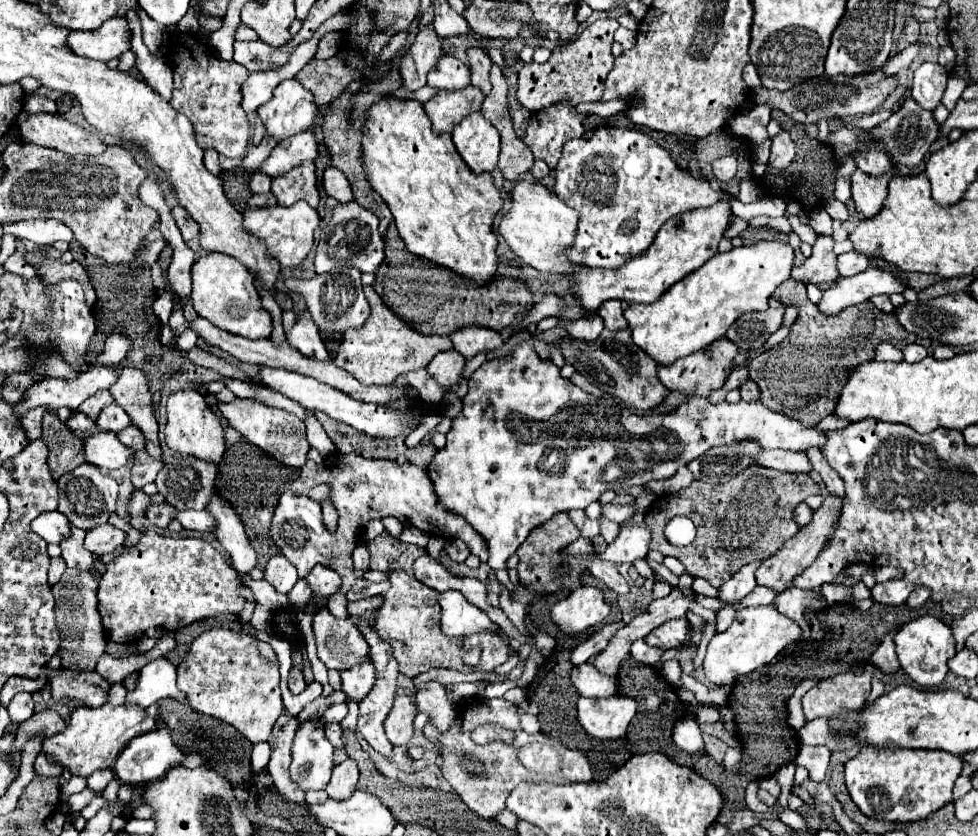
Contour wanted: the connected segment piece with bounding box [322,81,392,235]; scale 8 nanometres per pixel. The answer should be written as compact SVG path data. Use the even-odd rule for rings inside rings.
M358 81L352 83L352 85L332 103L330 111L324 115L324 125L322 125L322 127L324 127L324 143L328 145L328 151L330 151L330 155L332 155L334 167L340 169L340 171L348 177L348 181L350 181L350 185L352 185L352 191L354 191L354 199L356 199L362 207L370 209L370 211L380 219L380 233L384 235L386 229L388 229L388 225L390 225L390 221L392 221L392 213L390 213L390 209L386 207L384 199L370 187L370 183L368 183L366 177L364 177L364 171L362 171L362 165L360 165L360 153L362 153L360 141L362 141L362 131L360 131L360 129L354 129L354 127L348 123L348 109L352 107L350 97L352 97L352 93L356 93L360 87L362 87L362 83L358 83Z

